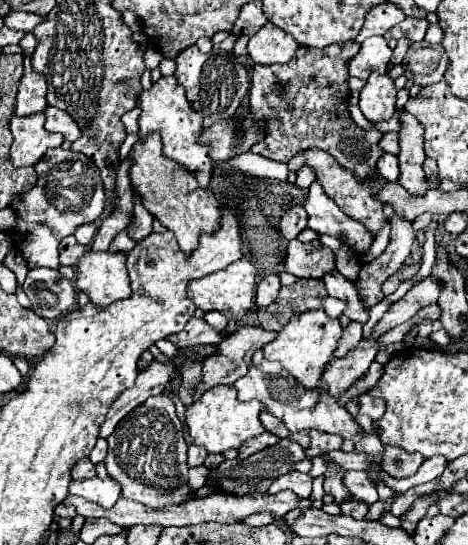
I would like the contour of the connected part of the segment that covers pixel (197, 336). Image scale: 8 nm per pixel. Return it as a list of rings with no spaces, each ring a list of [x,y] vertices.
[[[191,318],[179,334],[171,334],[167,336],[167,340],[183,350],[191,346],[201,346],[201,344],[219,344],[223,336],[225,336],[223,332],[213,330],[203,318]]]

